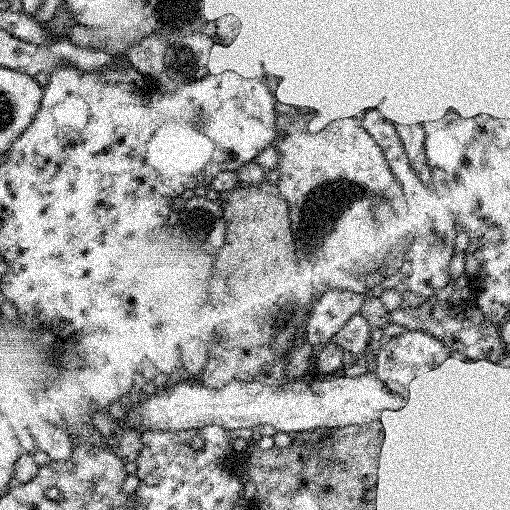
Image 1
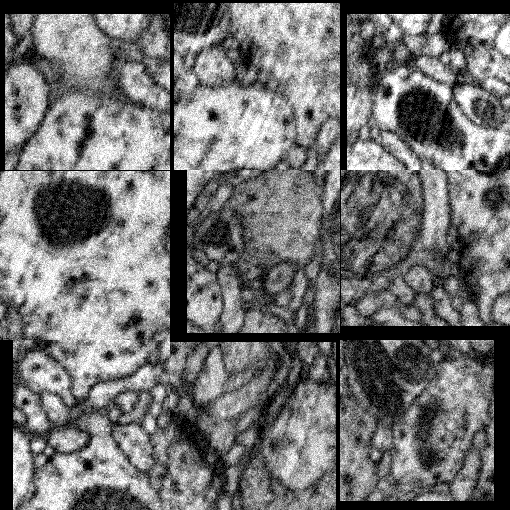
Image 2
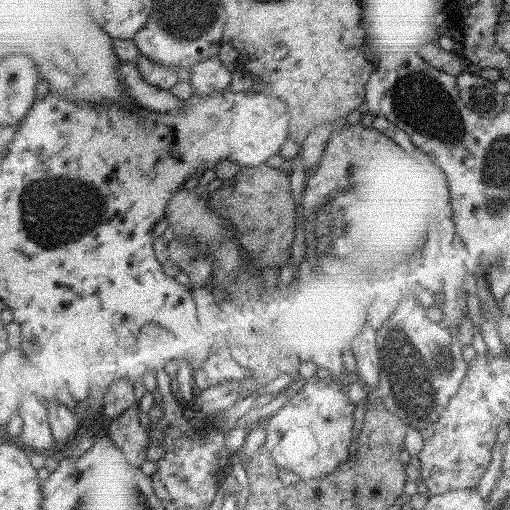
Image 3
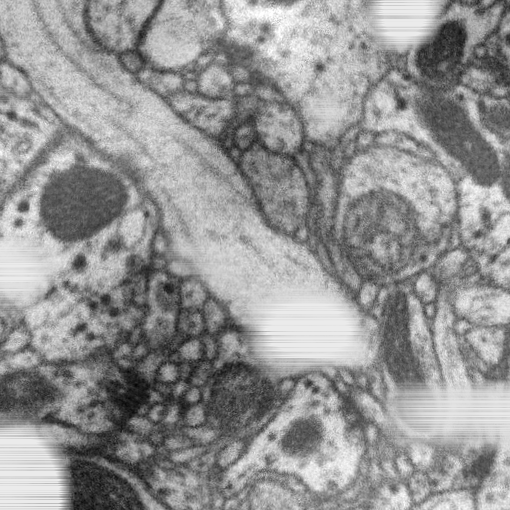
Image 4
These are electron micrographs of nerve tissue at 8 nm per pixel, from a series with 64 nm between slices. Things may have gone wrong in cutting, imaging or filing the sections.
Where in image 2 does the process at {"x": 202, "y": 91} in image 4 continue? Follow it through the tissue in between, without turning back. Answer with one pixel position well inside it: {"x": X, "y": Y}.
{"x": 213, "y": 69}

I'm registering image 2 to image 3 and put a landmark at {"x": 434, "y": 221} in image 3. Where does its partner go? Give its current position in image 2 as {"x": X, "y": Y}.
{"x": 435, "y": 213}

